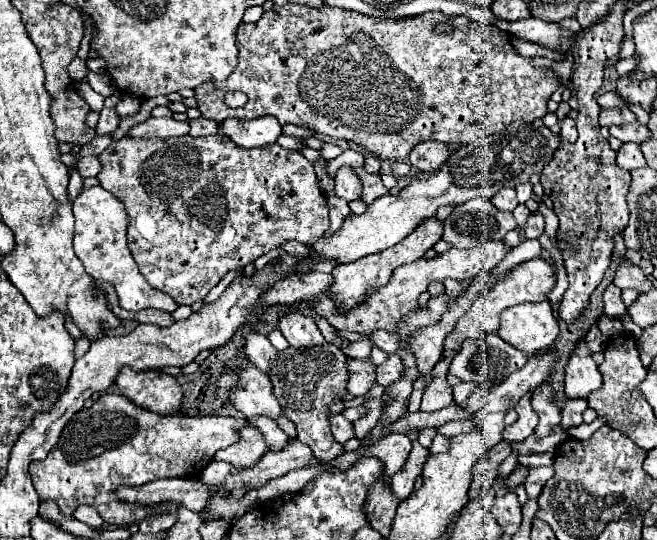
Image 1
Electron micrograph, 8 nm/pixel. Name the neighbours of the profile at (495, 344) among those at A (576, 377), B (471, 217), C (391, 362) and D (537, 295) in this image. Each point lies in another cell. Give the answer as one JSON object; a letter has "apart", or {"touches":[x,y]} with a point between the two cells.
{"A":"apart","B":"apart","C":"apart","D":{"touches":[466,339]}}

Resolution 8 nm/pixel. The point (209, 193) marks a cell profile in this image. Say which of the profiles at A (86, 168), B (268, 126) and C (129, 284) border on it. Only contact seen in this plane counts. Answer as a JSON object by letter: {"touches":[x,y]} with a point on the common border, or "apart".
{"A":{"touches":[100,165]},"B":{"touches":[242,145]},"C":{"touches":[129,248]}}

